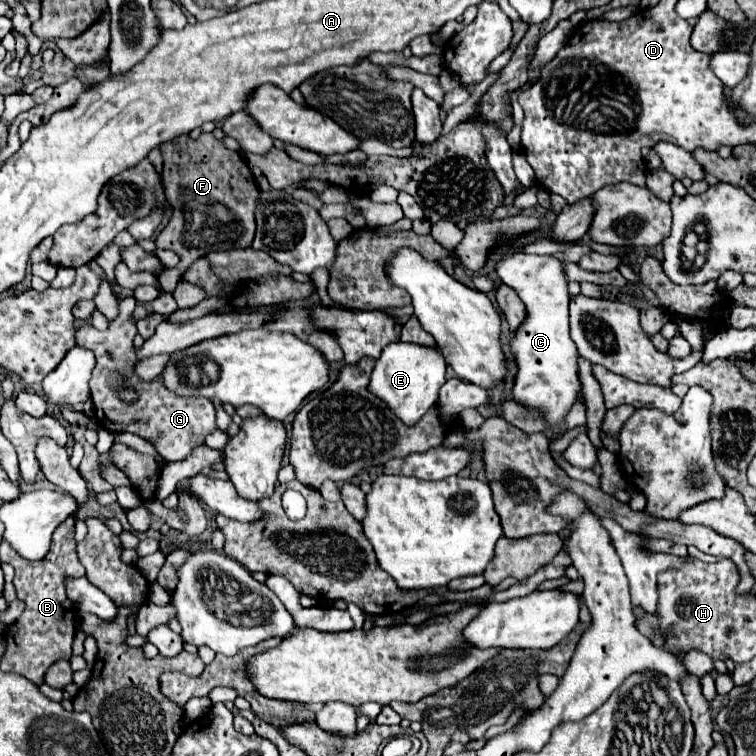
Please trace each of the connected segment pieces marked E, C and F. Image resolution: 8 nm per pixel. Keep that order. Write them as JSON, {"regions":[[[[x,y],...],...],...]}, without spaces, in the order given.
{"regions":[[[[390,344],[376,360],[368,390],[384,400],[388,408],[406,424],[414,426],[432,406],[438,404],[438,390],[446,382],[446,360],[440,348],[418,348],[418,344]]],[[[504,256],[496,268],[500,280],[514,288],[524,302],[528,316],[522,326],[512,334],[512,352],[518,362],[518,376],[514,384],[514,400],[538,408],[548,424],[564,420],[570,406],[578,400],[578,350],[568,330],[568,280],[562,260],[556,256]]],[[[206,134],[206,140],[204,136],[198,140],[178,136],[174,142],[162,144],[160,152],[164,156],[162,184],[174,212],[168,226],[156,238],[156,246],[170,248],[180,256],[180,272],[210,252],[252,246],[258,186],[242,154],[228,150],[224,144],[220,146],[214,134]]]]}

